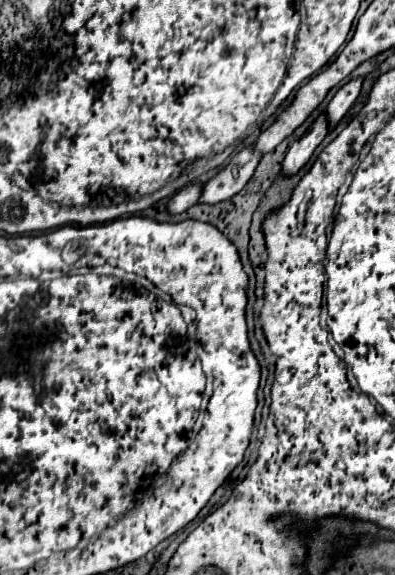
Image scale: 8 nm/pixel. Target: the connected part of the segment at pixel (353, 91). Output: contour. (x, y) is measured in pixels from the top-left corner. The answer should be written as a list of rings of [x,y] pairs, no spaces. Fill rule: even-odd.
[[[357,78],[357,80],[351,80],[351,82],[347,82],[345,86],[341,86],[339,90],[337,90],[337,94],[333,96],[333,100],[329,102],[329,106],[327,106],[327,128],[329,128],[329,132],[333,132],[335,130],[335,126],[343,120],[343,116],[347,114],[347,110],[353,106],[353,102],[357,100],[357,96],[359,96],[359,90],[361,90],[361,78]]]

